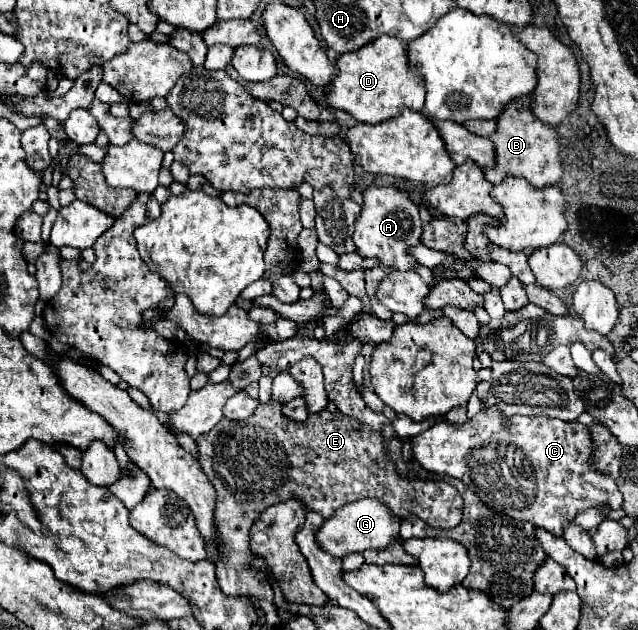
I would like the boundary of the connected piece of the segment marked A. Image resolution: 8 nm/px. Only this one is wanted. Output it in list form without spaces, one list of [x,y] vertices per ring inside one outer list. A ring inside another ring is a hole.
[[[368,186],[364,190],[364,206],[356,218],[356,228],[352,234],[352,240],[362,256],[376,256],[384,266],[410,270],[412,258],[406,252],[410,246],[420,244],[420,234],[422,222],[418,216],[418,206],[406,192],[396,186]]]

